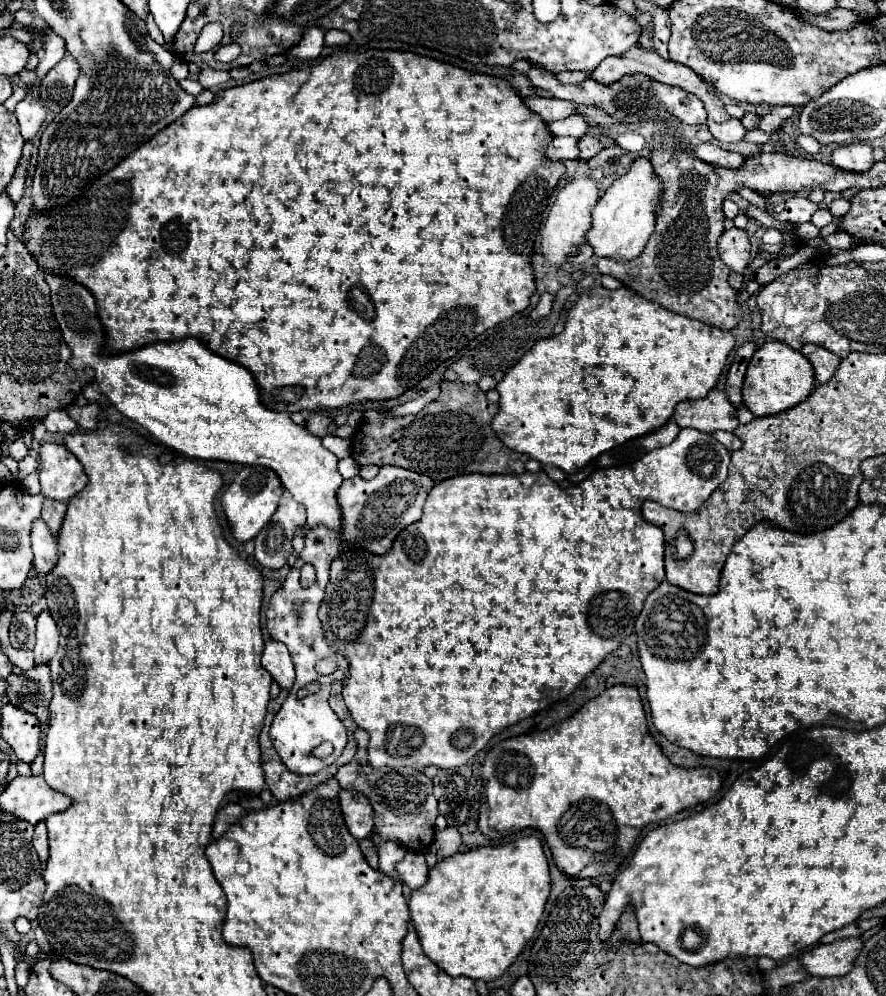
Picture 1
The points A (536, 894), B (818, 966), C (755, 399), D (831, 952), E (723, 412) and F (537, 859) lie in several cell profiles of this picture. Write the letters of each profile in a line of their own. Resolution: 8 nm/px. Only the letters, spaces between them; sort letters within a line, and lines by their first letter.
A F
B D
C
E

